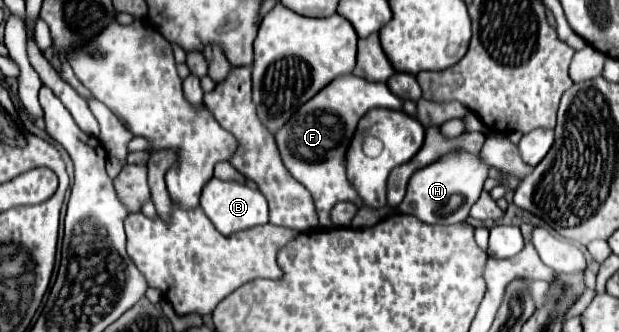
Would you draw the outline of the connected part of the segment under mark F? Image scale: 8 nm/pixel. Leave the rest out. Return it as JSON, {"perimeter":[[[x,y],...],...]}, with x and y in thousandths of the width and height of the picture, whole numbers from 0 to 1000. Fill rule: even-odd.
{"perimeter":[[[551,226],[538,238],[525,268],[519,268],[506,304],[486,316],[486,328],[480,328],[480,340],[473,340],[473,352],[444,401],[457,497],[502,581],[519,684],[538,684],[532,666],[532,636],[548,605],[567,605],[580,630],[593,623],[561,539],[564,431],[574,407],[577,370],[593,334],[606,322],[648,328],[648,316],[651,304],[632,280],[625,250],[596,250],[577,226]]]}

